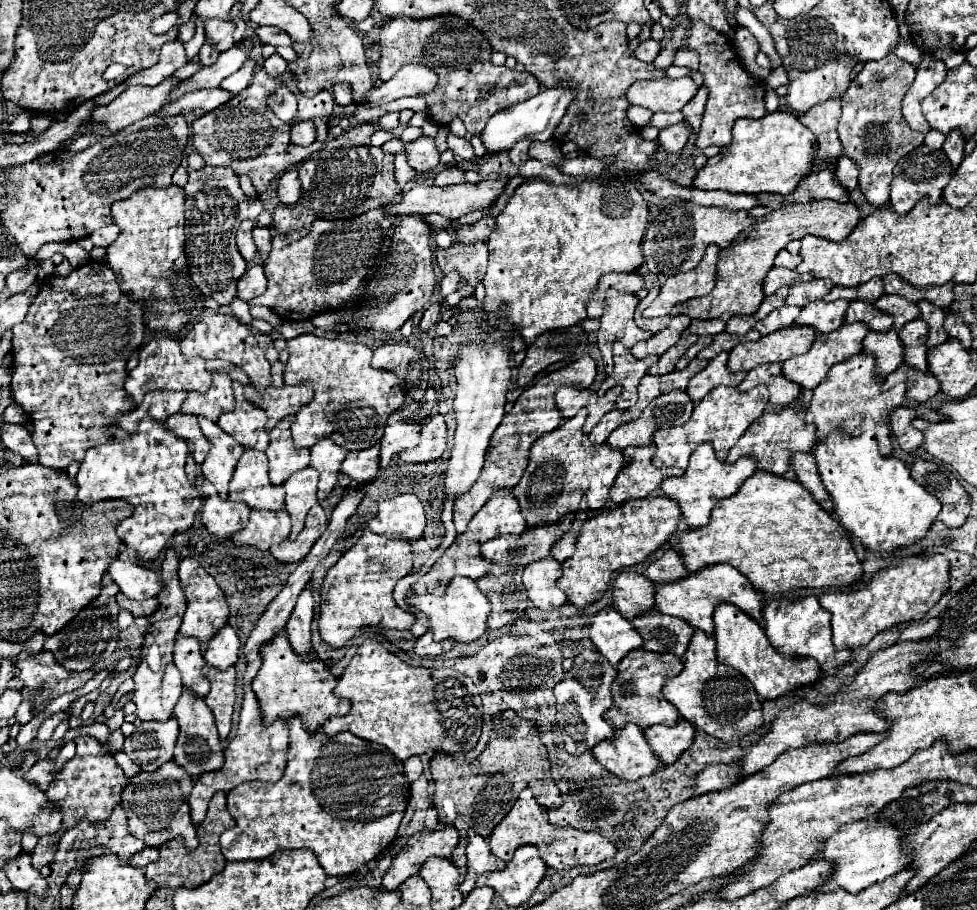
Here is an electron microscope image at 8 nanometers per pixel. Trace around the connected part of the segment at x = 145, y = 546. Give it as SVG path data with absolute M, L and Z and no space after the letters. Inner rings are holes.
M146 417L140 423L138 431L132 433L126 441L112 439L104 445L88 449L88 453L80 465L80 471L76 475L76 485L78 485L76 501L84 503L84 505L92 505L92 503L106 501L106 499L124 499L130 505L134 505L134 515L118 525L118 537L124 545L128 545L136 551L140 561L154 561L166 549L166 543L176 533L184 533L192 527L194 515L202 505L200 499L194 499L194 485L186 477L186 471L184 471L186 457L188 457L188 443L184 439L178 439L162 423Z

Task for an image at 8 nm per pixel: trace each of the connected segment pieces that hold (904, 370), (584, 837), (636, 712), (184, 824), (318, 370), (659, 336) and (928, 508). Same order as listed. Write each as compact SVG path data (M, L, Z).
M900 365L894 373L884 379L884 389L892 389L892 385L904 381L906 383L906 399L914 403L926 403L940 391L940 383L934 375L916 371L908 365Z
M524 789L514 807L508 811L508 815L504 817L504 821L500 821L500 825L496 825L496 829L490 833L490 837L484 837L492 849L492 853L496 857L500 857L502 861L510 861L514 851L520 845L536 845L540 851L540 857L544 859L544 863L556 871L562 869L572 869L578 865L598 865L604 859L612 859L616 855L616 847L602 837L596 831L578 831L572 827L556 827L552 825L546 817L544 817L546 809L540 807L532 795L530 789Z
M636 649L632 653L628 653L618 663L620 689L612 691L614 707L604 713L606 721L614 729L622 729L628 723L634 723L640 729L648 729L658 723L668 725L668 727L676 725L680 719L680 713L670 701L666 701L666 697L662 695L662 687L664 687L664 681L668 677L674 677L676 673L680 673L680 669L682 669L682 661L672 653L652 653L646 649Z
M168 761L164 767L152 773L140 773L134 779L130 779L130 785L122 793L122 807L130 815L128 827L132 835L142 839L148 847L156 849L170 839L182 837L188 849L196 849L198 837L196 827L192 825L190 819L190 805L188 805L192 785L194 781L176 761Z
M300 335L290 341L286 341L290 359L286 363L284 383L286 385L308 385L314 391L314 399L302 407L294 419L292 439L296 447L310 449L318 443L318 439L332 437L332 441L348 451L352 451L352 441L356 441L356 421L386 421L394 411L398 411L404 405L404 393L398 385L398 377L394 373L372 369L370 359L372 351L366 345L346 343L342 339L326 339L316 335Z
M678 315L678 317L672 317L672 321L670 321L670 325L664 329L664 331L660 331L660 333L656 333L656 335L652 335L652 339L648 339L648 341L640 341L636 347L632 347L630 351L632 351L632 355L636 357L636 359L644 359L644 357L648 357L648 355L662 355L662 353L666 353L680 337L682 337L682 333L686 331L686 327L690 325L690 317L684 317L684 315Z
M834 431L816 443L812 453L840 525L854 537L860 537L866 549L892 553L926 537L942 509L940 501L910 477L908 467L900 459L882 457L872 433L850 437Z

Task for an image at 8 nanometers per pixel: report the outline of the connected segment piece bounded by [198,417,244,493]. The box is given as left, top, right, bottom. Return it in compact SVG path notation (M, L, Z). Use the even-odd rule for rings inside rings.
M198 417L198 423L204 437L210 441L210 453L202 463L202 473L220 493L226 493L232 473L236 469L236 461L240 459L244 449L234 437L224 433L216 423L204 417Z

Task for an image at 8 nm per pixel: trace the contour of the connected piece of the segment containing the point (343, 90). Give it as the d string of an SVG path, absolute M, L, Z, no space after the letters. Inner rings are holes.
M336 83L332 87L332 91L334 91L334 97L336 97L336 103L338 105L352 105L354 103L352 91L350 91L350 87L346 83Z

